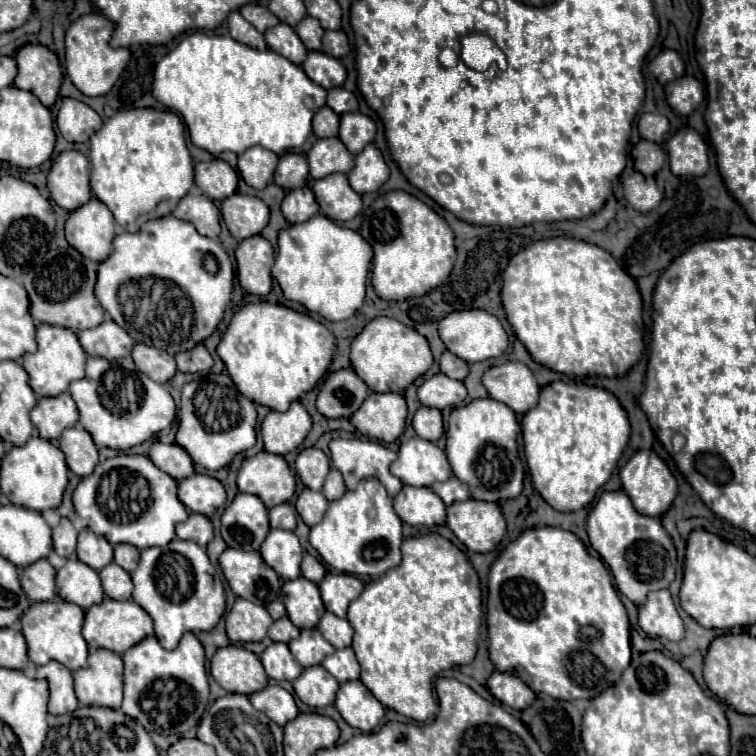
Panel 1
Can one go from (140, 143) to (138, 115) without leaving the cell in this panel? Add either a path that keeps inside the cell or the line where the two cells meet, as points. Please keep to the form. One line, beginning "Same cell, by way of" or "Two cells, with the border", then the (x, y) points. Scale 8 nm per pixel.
Same cell, by way of (146, 128)

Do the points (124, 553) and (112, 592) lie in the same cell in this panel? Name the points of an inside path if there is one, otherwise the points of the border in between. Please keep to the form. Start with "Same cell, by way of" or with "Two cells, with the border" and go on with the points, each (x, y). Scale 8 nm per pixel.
Two cells, with the border (114, 561), (115, 564), (121, 566), (121, 568), (123, 568), (125, 572), (128, 572), (131, 575)

